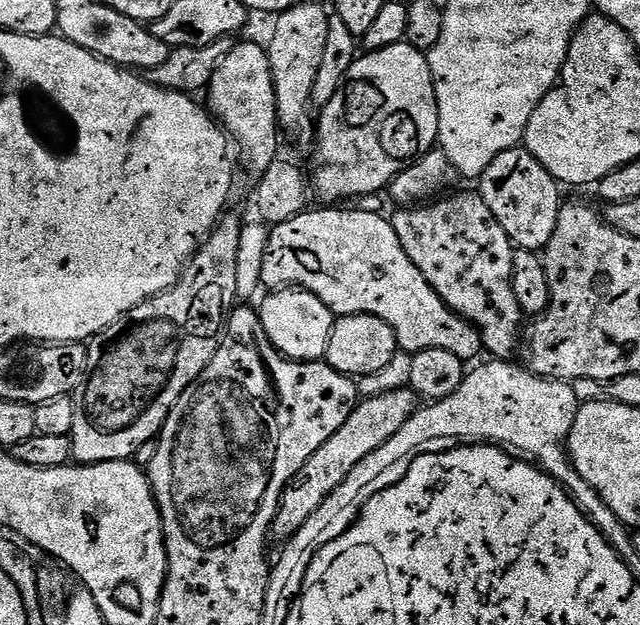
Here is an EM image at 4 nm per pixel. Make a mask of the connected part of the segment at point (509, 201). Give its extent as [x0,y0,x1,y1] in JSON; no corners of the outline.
[477,145,560,252]

